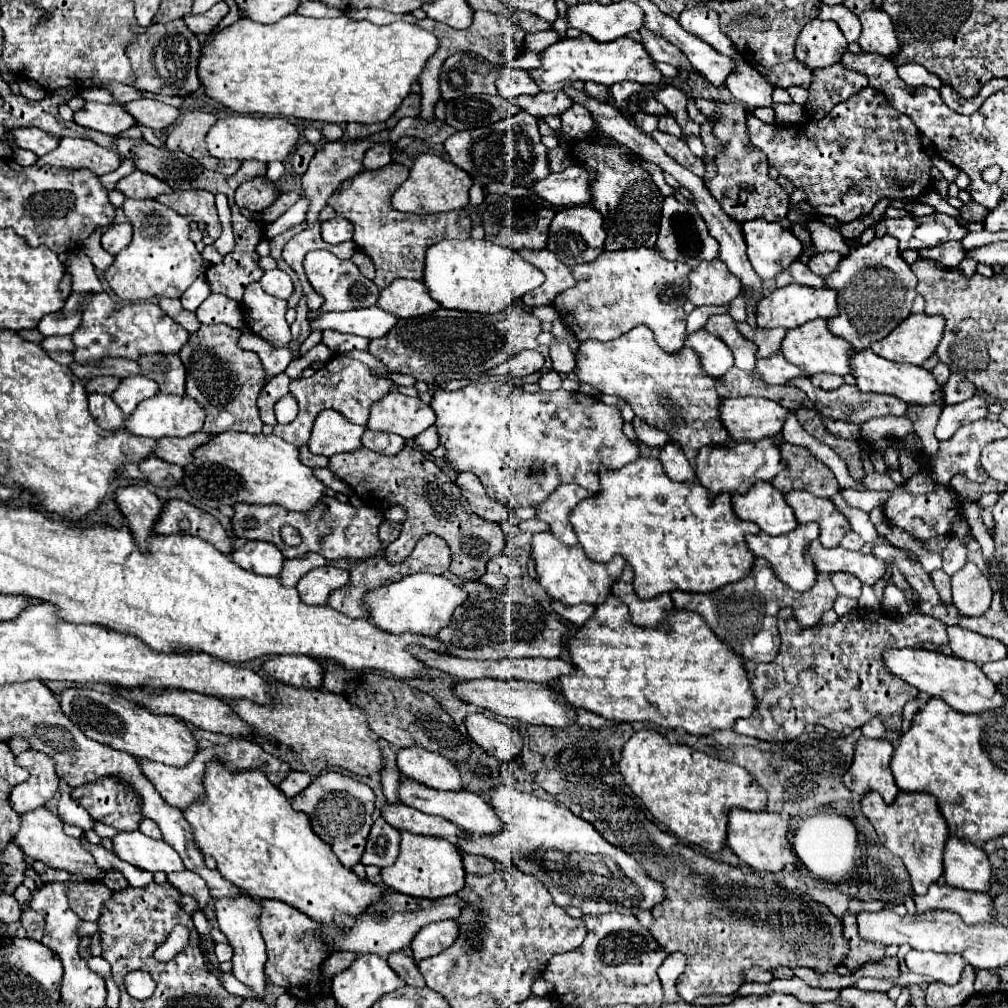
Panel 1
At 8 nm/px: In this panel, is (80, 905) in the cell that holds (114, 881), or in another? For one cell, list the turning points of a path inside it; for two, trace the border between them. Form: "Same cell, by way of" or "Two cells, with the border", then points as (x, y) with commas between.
Two cells, with the border (100, 879), (103, 881), (103, 884), (105, 884), (105, 886), (107, 886), (107, 888), (109, 888), (109, 890), (112, 890), (114, 893)

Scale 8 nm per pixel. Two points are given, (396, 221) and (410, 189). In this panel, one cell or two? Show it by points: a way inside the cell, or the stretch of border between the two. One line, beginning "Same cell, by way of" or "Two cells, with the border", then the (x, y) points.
Two cells, with the border (410, 167), (408, 178), (393, 194), (391, 202), (395, 210), (429, 215), (437, 212), (465, 209)

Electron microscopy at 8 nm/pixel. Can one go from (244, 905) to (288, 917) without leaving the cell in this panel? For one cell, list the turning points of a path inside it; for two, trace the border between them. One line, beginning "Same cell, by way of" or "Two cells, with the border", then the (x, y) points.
Two cells, with the border (261, 899), (262, 912), (260, 913), (259, 928), (266, 944), (268, 956), (264, 967), (267, 980)

